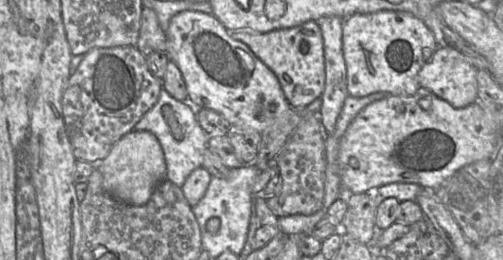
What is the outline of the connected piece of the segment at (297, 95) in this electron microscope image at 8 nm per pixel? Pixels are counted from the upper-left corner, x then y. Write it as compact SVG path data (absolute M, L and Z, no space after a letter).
M307 21L299 26L267 33L230 31L229 35L246 44L276 75L291 107L306 109L311 102L321 98L325 87L325 61L322 33L317 22Z

